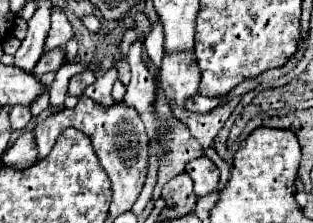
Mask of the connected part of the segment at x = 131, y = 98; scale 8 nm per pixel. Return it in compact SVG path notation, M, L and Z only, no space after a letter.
M138 39L136 43L132 43L126 55L126 61L130 63L130 69L132 69L132 81L122 99L124 105L136 109L140 115L154 113L154 101L156 101L156 91L158 91L158 77L152 75L144 65L142 43L144 39Z

